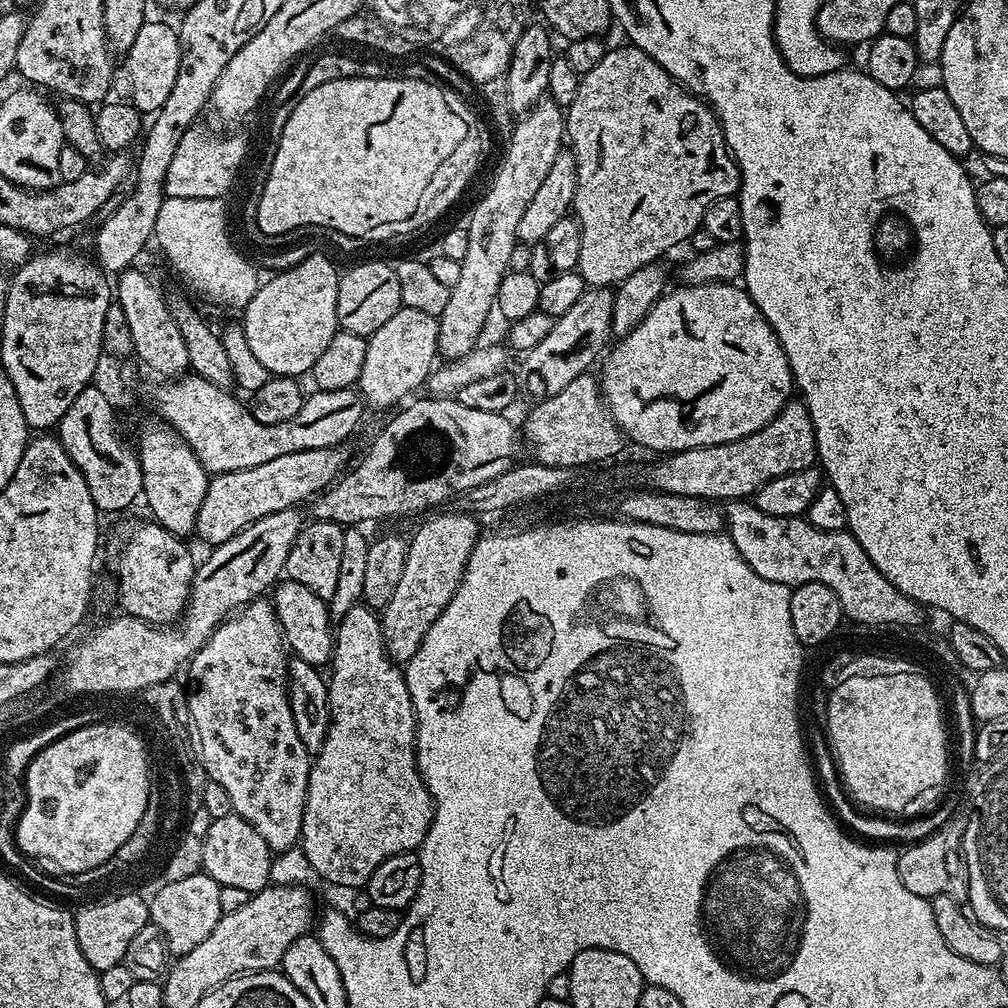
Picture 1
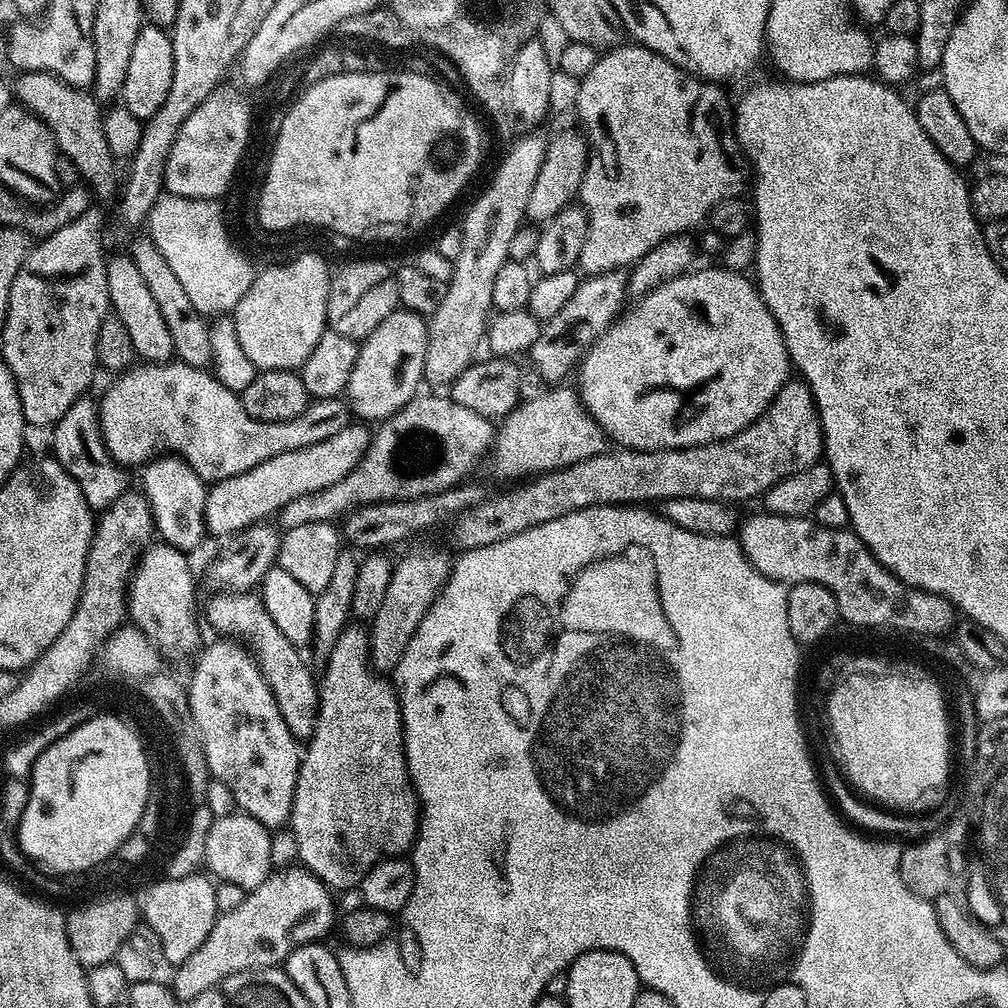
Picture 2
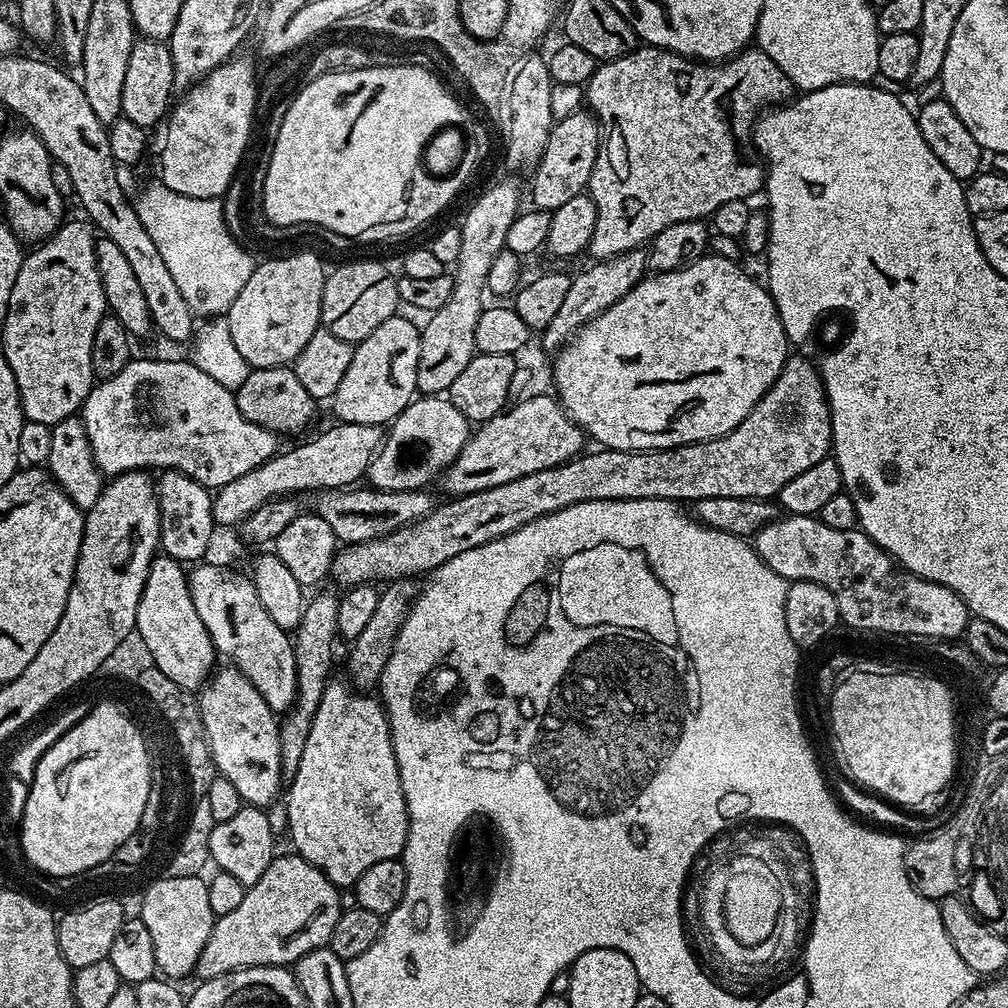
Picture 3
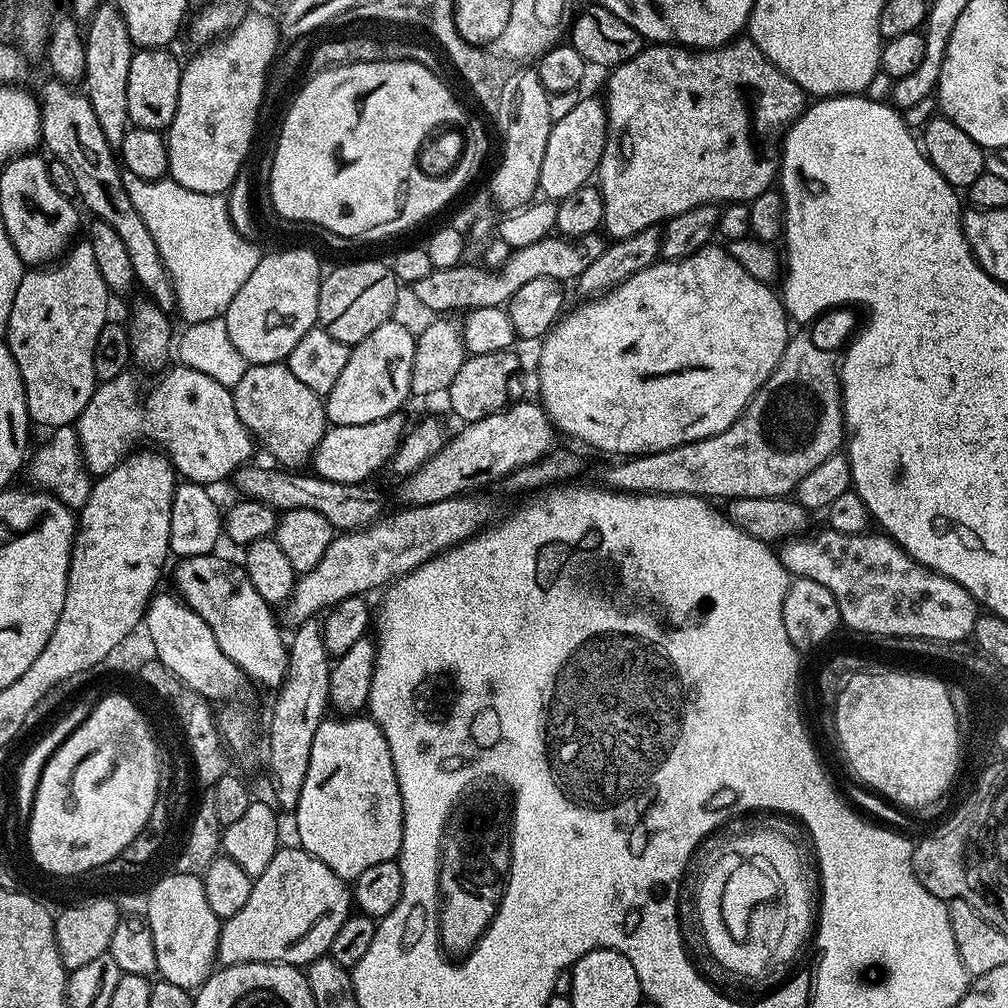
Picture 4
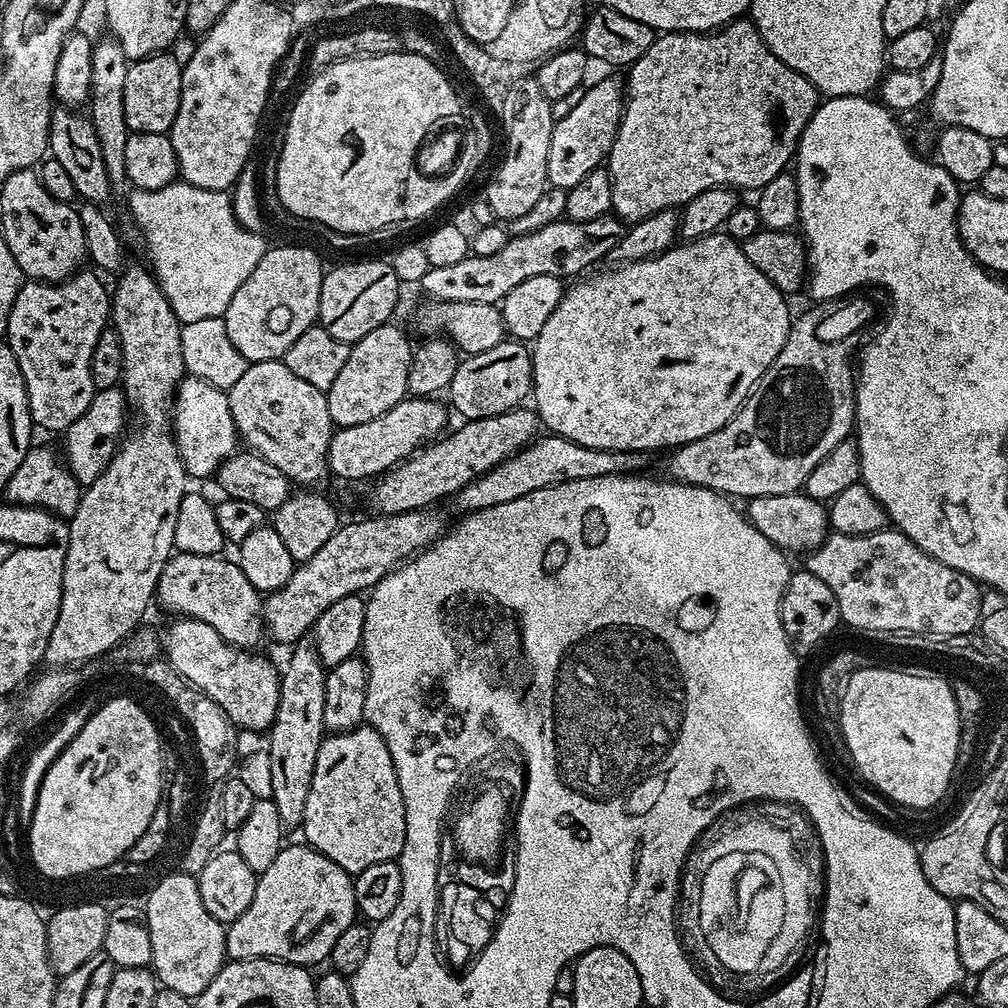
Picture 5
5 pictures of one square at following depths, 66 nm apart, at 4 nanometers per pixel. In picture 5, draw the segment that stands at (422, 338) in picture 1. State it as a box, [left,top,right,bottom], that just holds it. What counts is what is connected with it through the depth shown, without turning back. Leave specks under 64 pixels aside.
[326,322,414,428]

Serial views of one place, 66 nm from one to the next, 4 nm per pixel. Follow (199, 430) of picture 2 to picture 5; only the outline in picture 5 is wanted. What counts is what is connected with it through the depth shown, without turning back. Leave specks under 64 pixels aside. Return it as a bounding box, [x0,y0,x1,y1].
[63,386,126,485]

